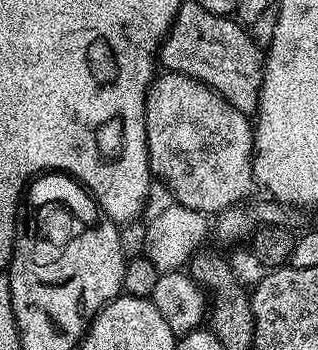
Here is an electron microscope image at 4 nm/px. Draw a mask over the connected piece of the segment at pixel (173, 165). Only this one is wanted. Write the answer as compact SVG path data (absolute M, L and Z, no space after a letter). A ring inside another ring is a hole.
M163 72L152 81L151 87L147 89L147 159L151 161L151 172L156 179L164 178L176 203L185 208L195 209L206 216L215 216L220 212L232 209L253 187L253 175L251 172L251 159L255 149L255 136L253 133L253 122L248 115L242 114L233 104L229 104L216 90L209 89L205 84L193 80L184 74L172 74Z

